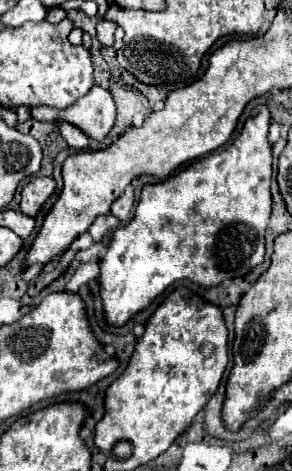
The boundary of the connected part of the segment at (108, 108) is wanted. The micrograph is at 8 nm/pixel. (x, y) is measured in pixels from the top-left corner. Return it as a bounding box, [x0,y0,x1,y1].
[30,86,116,140]

